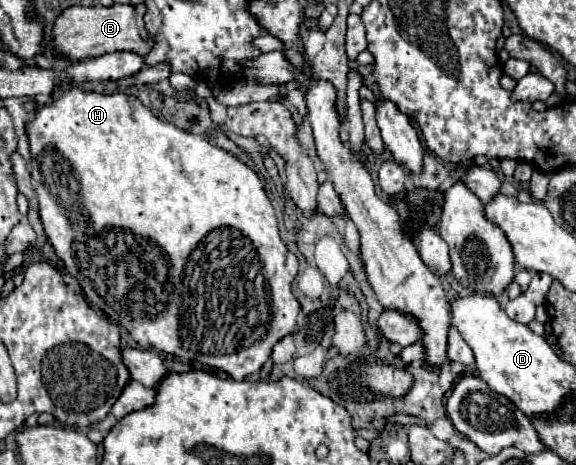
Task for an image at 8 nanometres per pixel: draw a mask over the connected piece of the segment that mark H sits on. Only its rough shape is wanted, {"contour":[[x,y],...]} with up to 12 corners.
{"contour":[[136,96],[26,126],[40,220],[142,348],[296,332],[258,174]]}

